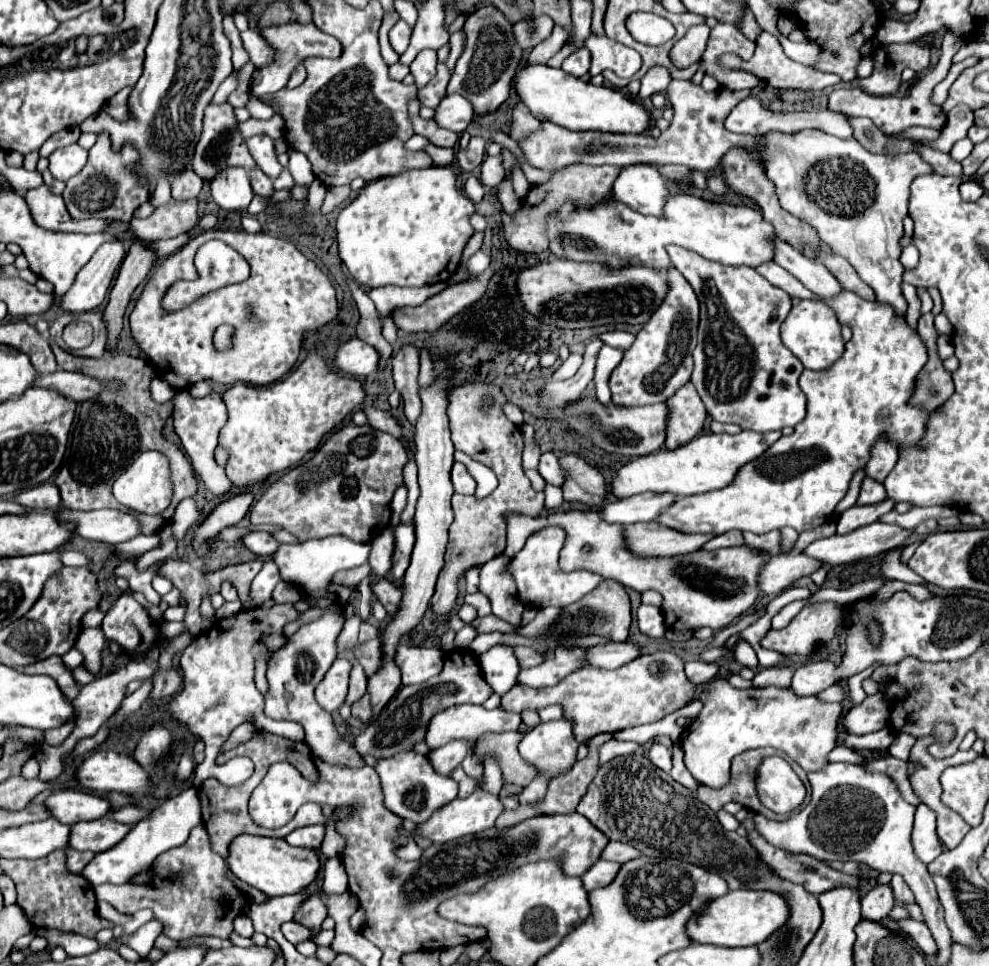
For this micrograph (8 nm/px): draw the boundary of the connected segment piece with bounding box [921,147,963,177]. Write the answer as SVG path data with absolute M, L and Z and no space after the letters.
M923 147L921 149L921 159L925 163L929 163L933 167L933 173L937 173L937 175L953 175L953 177L961 177L963 175L961 173L961 163L953 161L947 153Z

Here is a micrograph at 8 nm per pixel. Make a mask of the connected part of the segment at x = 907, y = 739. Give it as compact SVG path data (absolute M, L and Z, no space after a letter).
M899 735L899 737L895 737L895 741L891 743L889 753L891 753L893 757L901 759L901 761L907 761L907 759L909 759L909 751L911 751L913 745L915 745L915 737L911 737L911 735Z

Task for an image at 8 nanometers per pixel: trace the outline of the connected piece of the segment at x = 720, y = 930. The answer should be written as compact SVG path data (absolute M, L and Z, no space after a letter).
M729 891L715 901L709 901L691 921L687 921L687 935L693 943L707 943L719 947L749 947L763 943L789 917L789 907L779 893L771 891Z

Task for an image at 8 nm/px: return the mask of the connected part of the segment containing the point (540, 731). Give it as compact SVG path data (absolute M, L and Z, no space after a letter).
M561 717L533 727L519 743L519 753L523 759L533 763L539 773L551 773L551 777L555 777L571 769L577 747L579 743L571 733L571 721Z

